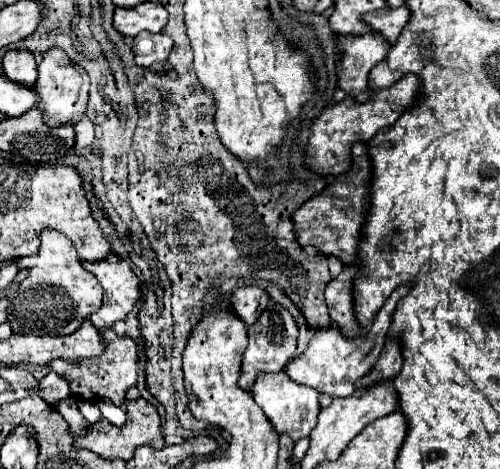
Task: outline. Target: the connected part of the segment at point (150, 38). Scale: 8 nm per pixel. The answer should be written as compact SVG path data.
M142 31L133 39L132 51L135 63L141 67L151 67L157 61L165 61L171 53L171 47L173 39L169 39L169 35Z

